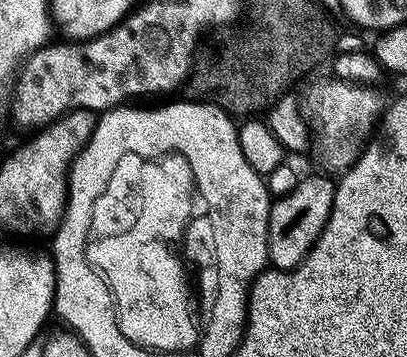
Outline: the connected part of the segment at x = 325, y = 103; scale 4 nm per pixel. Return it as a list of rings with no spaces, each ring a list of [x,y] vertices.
[[[333,76],[322,78],[319,82],[309,82],[301,87],[302,99],[298,98],[296,102],[308,131],[308,151],[321,173],[338,176],[349,170],[361,156],[379,125],[384,113],[384,101],[370,84],[359,88],[355,83],[341,82]]]

